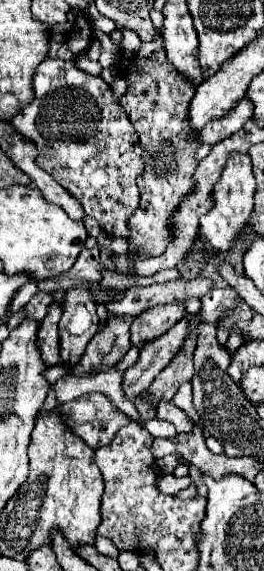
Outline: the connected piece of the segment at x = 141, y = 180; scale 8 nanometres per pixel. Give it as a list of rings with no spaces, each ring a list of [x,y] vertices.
[[[164,49],[154,51],[150,57],[122,57],[116,63],[116,75],[128,83],[128,89],[118,103],[132,121],[142,149],[148,153],[144,155],[144,173],[136,181],[140,189],[140,205],[128,221],[128,251],[136,253],[136,257],[156,257],[162,255],[174,239],[170,219],[180,207],[180,201],[192,193],[196,181],[194,171],[198,159],[194,153],[200,147],[200,133],[188,137],[188,101],[194,97],[196,85],[192,85],[182,73],[176,73]]]

